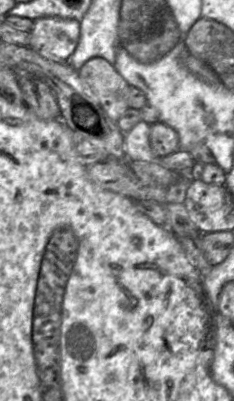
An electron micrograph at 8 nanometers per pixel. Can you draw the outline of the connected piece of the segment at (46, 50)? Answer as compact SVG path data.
M59 17L34 20L28 47L56 62L68 62L80 37L80 21Z

